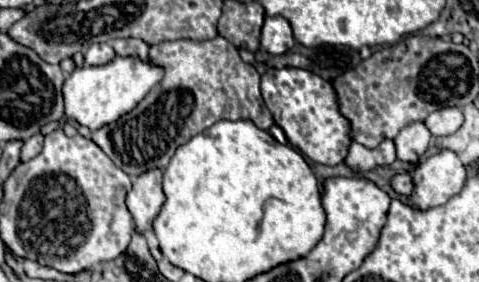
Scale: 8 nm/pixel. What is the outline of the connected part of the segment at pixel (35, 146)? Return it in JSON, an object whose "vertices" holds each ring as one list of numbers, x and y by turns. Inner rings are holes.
{"vertices":[[38,134,38,136,32,136,30,140,26,140,24,142,24,146,22,146,22,154,20,154,20,160,22,162,26,162,26,160,32,160,34,156,38,156,38,152,42,150,42,134]]}

